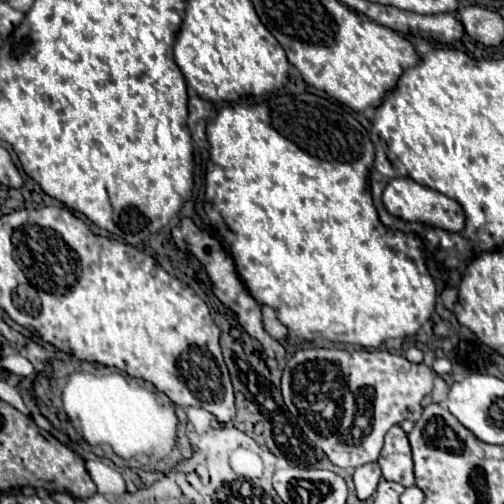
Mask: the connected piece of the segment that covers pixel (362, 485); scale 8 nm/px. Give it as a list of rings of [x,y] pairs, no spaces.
[[[369,462],[367,466],[355,468],[353,482],[355,482],[355,488],[357,488],[357,496],[361,500],[369,498],[375,492],[379,480],[381,480],[381,470],[379,470],[377,462]]]

